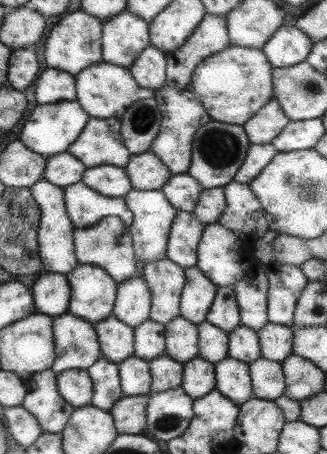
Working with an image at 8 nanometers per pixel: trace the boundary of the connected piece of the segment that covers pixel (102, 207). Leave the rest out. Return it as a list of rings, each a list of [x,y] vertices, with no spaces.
[[[81,182],[63,189],[63,201],[73,229],[89,228],[107,216],[118,217],[127,230],[131,226],[132,213],[122,198],[104,197]]]

